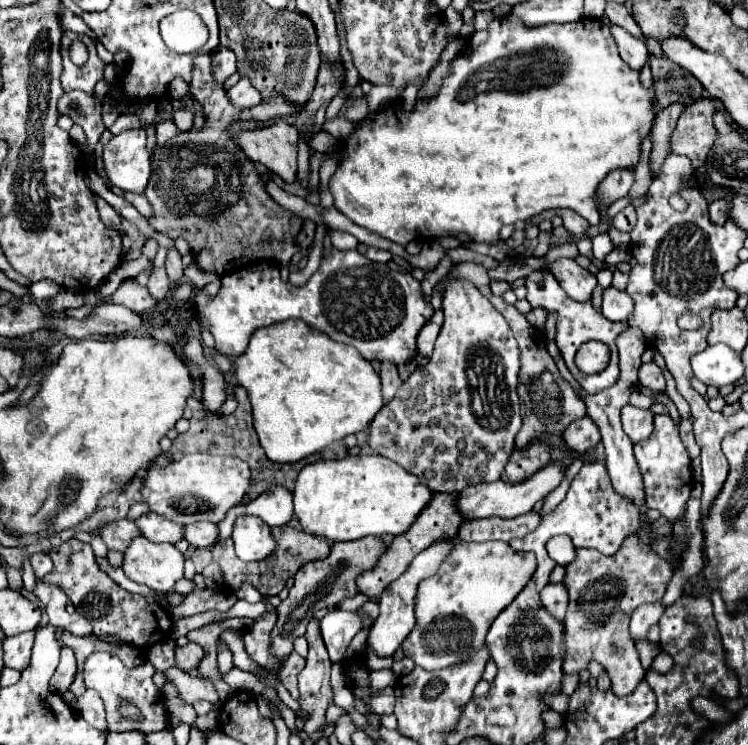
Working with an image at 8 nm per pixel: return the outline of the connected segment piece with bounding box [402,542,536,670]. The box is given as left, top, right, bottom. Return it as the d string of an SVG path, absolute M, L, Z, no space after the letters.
M460 542L440 566L440 572L422 580L418 586L416 626L402 642L404 656L426 670L446 668L472 658L484 646L494 618L524 590L534 570L534 554L516 552L508 542Z

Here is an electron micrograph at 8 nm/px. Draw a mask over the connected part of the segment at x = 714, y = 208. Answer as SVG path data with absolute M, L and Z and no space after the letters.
M720 198L720 200L712 202L712 204L710 204L710 218L712 218L712 222L714 222L714 224L724 224L724 222L728 220L730 208L732 208L732 204L730 204L730 200L726 200L726 198Z

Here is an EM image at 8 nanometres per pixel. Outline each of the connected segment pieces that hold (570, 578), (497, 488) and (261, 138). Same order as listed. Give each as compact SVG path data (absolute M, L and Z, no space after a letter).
M636 534L628 536L622 544L622 548L612 556L602 556L596 550L576 550L576 558L566 566L566 578L564 578L564 588L568 590L570 596L570 604L568 604L568 624L564 618L564 662L562 662L562 670L564 674L580 674L580 670L586 670L590 660L600 662L606 672L610 672L610 680L614 686L614 694L616 696L628 696L628 692L632 692L636 688L636 684L644 678L644 668L640 664L638 652L634 648L634 642L630 638L628 632L628 624L630 624L630 616L632 612L646 602L658 602L664 592L666 586L672 578L672 570L670 570L670 562L664 562L664 558L660 558L650 544L646 544L644 540L640 540Z
M552 462L544 468L540 468L536 472L536 476L530 476L526 482L518 482L518 484L510 484L510 482L484 482L484 484L476 484L476 486L468 486L460 498L458 498L458 510L460 514L468 520L474 518L488 518L488 516L500 516L500 518L514 518L520 514L526 514L534 508L534 504L542 498L546 498L552 490L556 490L560 486L560 482L566 476L566 468L558 462Z
M278 120L276 124L260 130L246 130L234 136L246 156L264 164L270 172L278 174L284 182L296 180L296 156L298 156L298 128Z

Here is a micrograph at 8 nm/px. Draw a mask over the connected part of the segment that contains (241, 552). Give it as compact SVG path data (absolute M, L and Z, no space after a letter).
M242 516L234 524L232 540L236 554L244 562L264 562L276 554L272 528L256 516Z

